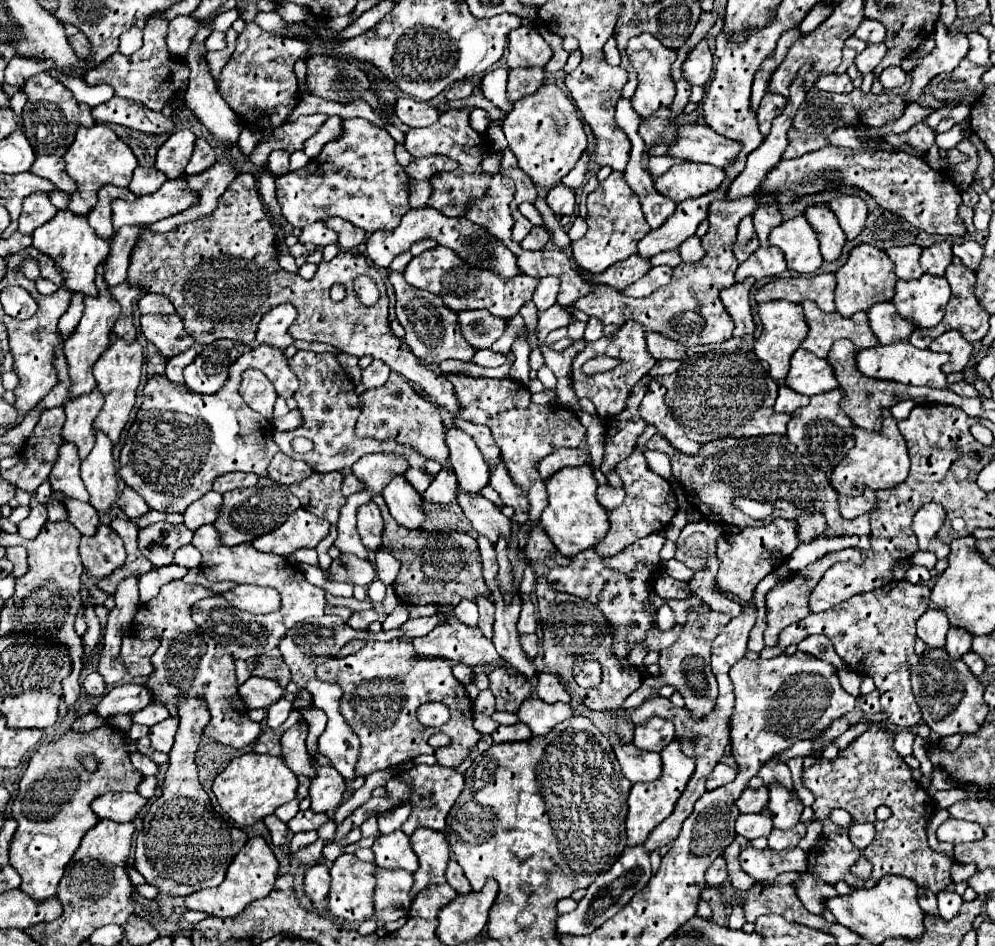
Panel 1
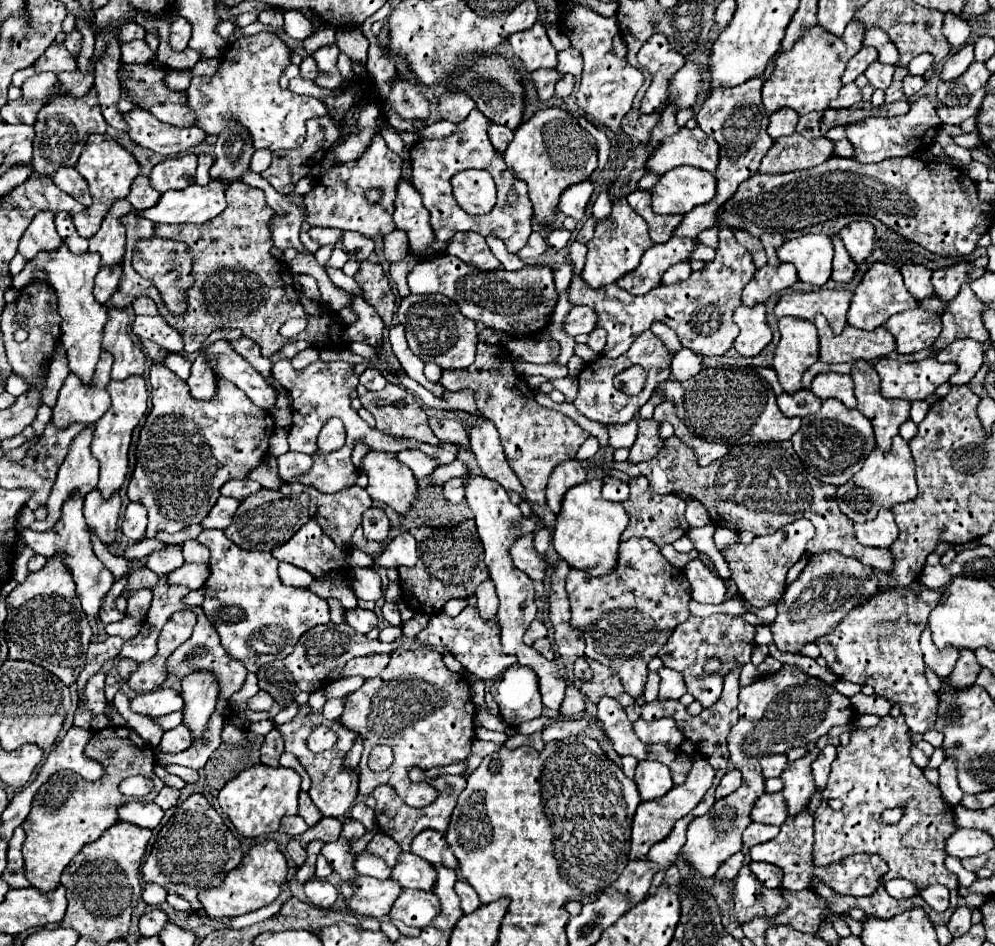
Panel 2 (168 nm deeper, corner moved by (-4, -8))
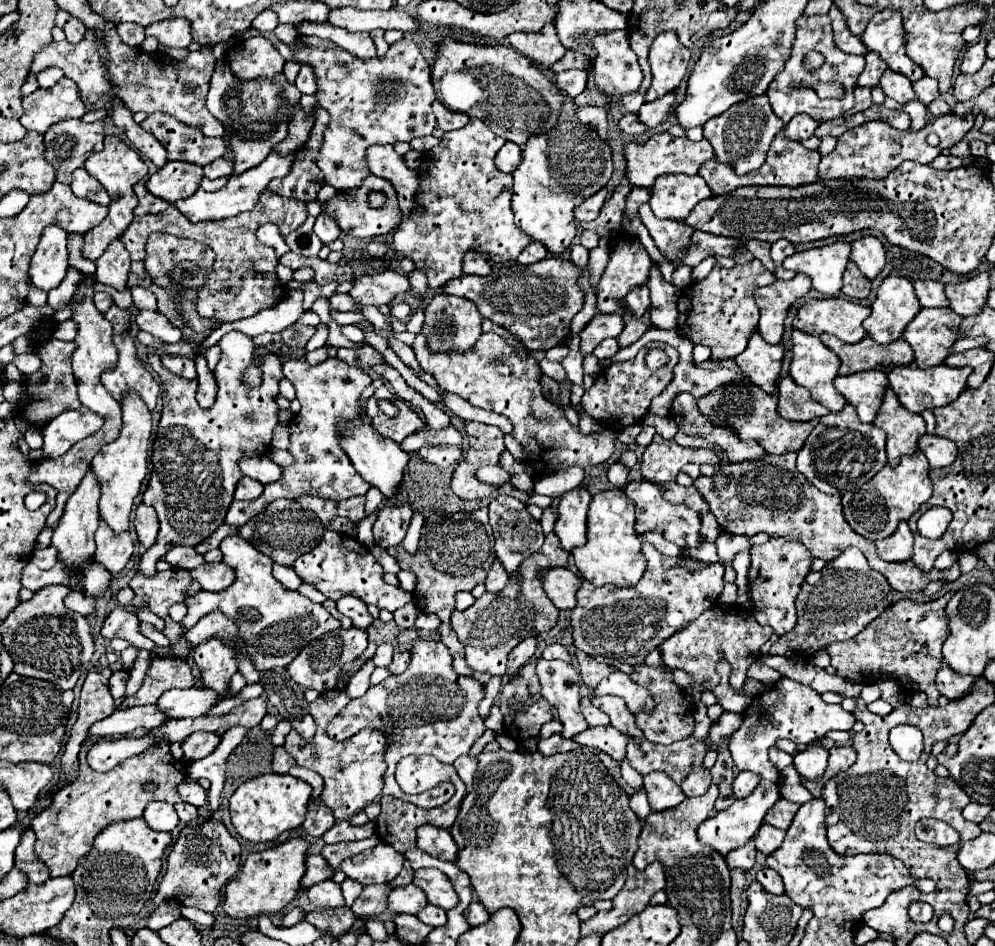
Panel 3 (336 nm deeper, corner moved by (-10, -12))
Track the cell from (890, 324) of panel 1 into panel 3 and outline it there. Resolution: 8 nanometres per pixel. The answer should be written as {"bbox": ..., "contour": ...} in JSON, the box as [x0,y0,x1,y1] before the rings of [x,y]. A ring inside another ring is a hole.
{"bbox":[903,309,963,369],"contour":[[[921,309],[909,329],[905,329],[903,339],[915,351],[915,363],[923,369],[941,365],[949,355],[959,335],[963,317],[953,313],[953,309]]]}

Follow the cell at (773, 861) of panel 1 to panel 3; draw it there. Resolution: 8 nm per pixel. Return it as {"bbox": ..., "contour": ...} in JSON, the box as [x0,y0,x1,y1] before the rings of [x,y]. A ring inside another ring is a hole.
{"bbox":[757,867,783,895],"contour":[[[763,867],[759,873],[757,873],[757,881],[763,885],[763,889],[767,893],[773,893],[773,895],[781,895],[783,893],[783,881],[781,881],[781,875],[769,867]]]}

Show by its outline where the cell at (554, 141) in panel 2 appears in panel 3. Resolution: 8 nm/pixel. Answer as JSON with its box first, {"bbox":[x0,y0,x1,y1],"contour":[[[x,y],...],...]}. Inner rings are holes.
{"bbox":[513,123,613,253],"contour":[[[559,123],[553,133],[545,133],[541,137],[531,137],[529,145],[523,147],[523,161],[513,171],[513,213],[515,225],[529,235],[533,241],[545,245],[549,253],[563,253],[571,247],[571,241],[577,235],[577,225],[573,219],[573,209],[579,207],[587,197],[597,193],[601,187],[607,185],[613,173],[611,161],[611,147],[601,141],[601,137],[579,123]]]}

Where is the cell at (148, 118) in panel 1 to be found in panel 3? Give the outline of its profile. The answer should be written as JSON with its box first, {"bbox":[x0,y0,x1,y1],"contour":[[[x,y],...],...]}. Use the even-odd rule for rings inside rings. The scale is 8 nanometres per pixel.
{"bbox":[141,113,227,167],"contour":[[[167,113],[149,115],[141,127],[165,145],[171,161],[187,161],[205,167],[227,153],[225,139],[205,137],[201,129],[185,125]]]}

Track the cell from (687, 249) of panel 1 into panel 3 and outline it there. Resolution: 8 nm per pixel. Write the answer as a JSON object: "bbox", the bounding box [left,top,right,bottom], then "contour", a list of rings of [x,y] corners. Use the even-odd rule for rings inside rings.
{"bbox":[691,257,715,283],"contour":[[[707,257],[707,259],[703,259],[697,267],[693,267],[693,277],[691,277],[691,281],[697,283],[697,281],[705,279],[705,277],[709,275],[709,271],[713,269],[713,265],[715,265],[715,257]]]}

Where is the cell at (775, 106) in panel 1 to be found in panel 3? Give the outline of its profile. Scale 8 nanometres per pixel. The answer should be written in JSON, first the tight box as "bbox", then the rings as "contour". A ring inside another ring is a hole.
{"bbox":[785,115,819,141],"contour":[[[797,115],[785,125],[785,133],[789,133],[789,139],[799,141],[799,139],[809,139],[817,127],[819,127],[819,121],[815,121],[813,117]]]}

